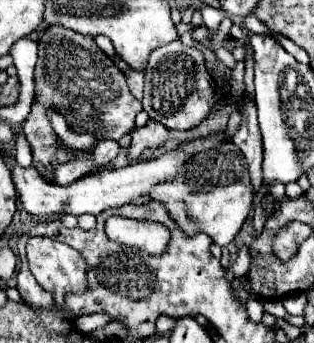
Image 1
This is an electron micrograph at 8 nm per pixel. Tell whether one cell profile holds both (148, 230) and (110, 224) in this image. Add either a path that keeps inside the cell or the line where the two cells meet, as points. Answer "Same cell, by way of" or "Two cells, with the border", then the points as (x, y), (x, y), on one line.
Same cell, by way of (129, 234)

